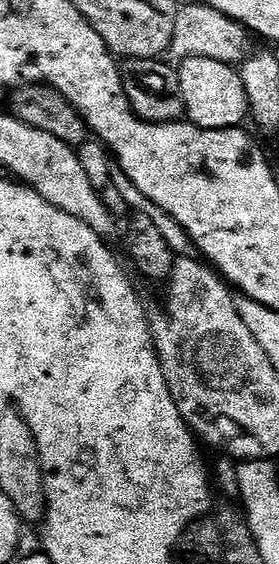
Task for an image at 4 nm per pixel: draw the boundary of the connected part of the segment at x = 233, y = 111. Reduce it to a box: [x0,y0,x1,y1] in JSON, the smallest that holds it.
[178,58,249,128]

